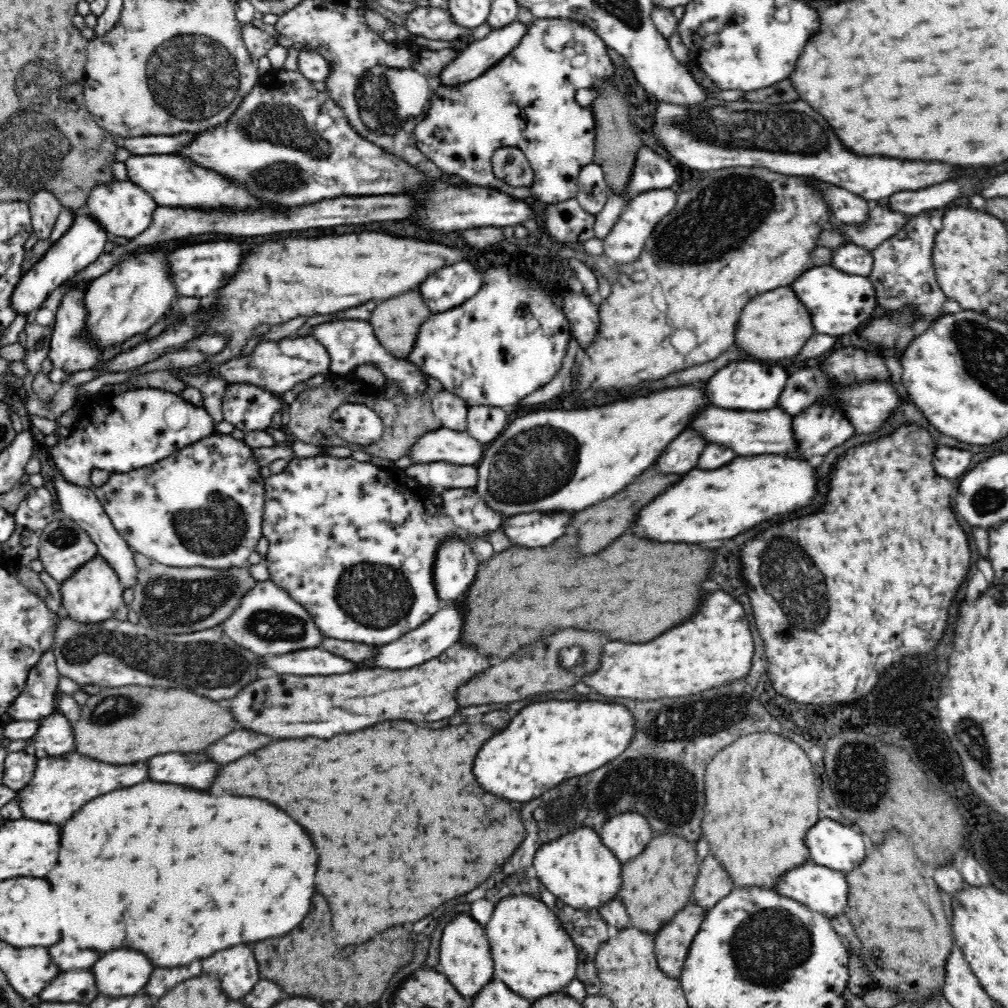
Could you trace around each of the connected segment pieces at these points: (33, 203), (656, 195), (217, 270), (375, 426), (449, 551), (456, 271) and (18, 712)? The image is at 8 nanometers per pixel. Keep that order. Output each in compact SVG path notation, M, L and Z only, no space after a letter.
M40 190L30 198L29 210L34 236L38 240L48 240L62 210L58 199L48 190Z
M668 189L649 190L631 198L630 202L622 209L622 214L616 225L602 240L603 252L608 260L618 266L638 261L644 252L646 240L652 236L652 232L665 216L668 216L675 209L676 200L678 200L676 192Z
M216 240L216 244L202 242L202 244L180 248L170 256L169 264L171 271L174 272L172 281L181 296L211 298L236 276L246 254L248 250L240 242L230 242L230 240Z
M342 404L334 410L330 420L338 436L355 445L372 444L382 436L380 417L362 404Z
M450 538L440 546L434 564L434 586L443 603L459 600L470 590L478 564L470 545L459 538Z
M460 262L460 264L454 264L452 268L444 268L436 276L432 276L432 280L428 280L426 284L422 284L422 288L420 288L422 292L420 293L422 293L426 305L430 307L433 313L441 313L458 307L469 298L472 298L482 286L482 277L483 271L476 268L474 264Z
M48 650L32 668L24 690L8 708L13 720L38 720L57 711L59 673L52 652Z

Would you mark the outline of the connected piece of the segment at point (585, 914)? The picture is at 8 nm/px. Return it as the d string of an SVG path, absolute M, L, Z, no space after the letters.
M540 884L540 899L547 907L556 913L556 918L562 922L563 929L567 931L568 936L576 945L579 952L579 964L575 979L584 984L584 988L588 995L596 996L602 994L602 985L596 968L596 956L599 954L600 946L604 942L608 943L608 924L600 916L598 910L576 910L571 906L566 906L560 902L551 892L545 889L543 884Z

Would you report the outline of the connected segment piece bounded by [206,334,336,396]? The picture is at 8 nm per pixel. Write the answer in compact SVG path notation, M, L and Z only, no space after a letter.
M314 335L302 336L300 338L284 338L278 342L267 341L257 344L251 357L246 361L234 356L232 360L220 364L216 371L206 375L220 375L230 383L248 383L267 390L271 394L283 395L293 386L305 382L314 376L328 378L335 375L330 368L330 353L326 346L320 343Z

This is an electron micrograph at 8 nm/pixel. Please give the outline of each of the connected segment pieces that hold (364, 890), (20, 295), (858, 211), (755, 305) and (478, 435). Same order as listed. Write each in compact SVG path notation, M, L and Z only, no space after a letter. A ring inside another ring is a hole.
M394 720L394 722L380 722L372 728L360 730L356 734L336 734L336 738L330 738L330 740L320 740L320 738L282 740L282 742L274 742L268 748L256 752L254 756L246 756L246 758L240 758L238 762L224 766L220 778L212 786L212 794L258 796L262 800L268 800L268 802L280 806L284 812L294 816L308 830L308 834L312 836L316 848L320 852L320 866L318 866L318 874L316 874L316 890L332 904L330 906L332 916L334 916L334 928L332 930L336 934L334 940L338 944L360 944L360 942L368 940L364 936L366 932L362 932L362 922L374 922L372 926L378 926L380 934L384 934L384 930L390 930L394 926L402 926L402 924L408 924L408 922L414 924L416 920L422 920L424 916L432 914L444 902L454 900L458 896L464 896L464 894L476 890L478 886L482 886L500 866L504 866L504 862L508 862L508 858L524 842L528 832L526 832L526 824L522 822L520 812L514 810L508 800L496 798L494 794L488 794L476 782L476 776L474 776L476 754L480 752L484 742L488 742L488 738L494 738L496 734L498 734L498 730L492 728L490 724L462 724L462 726L448 726L448 728L442 728L442 730L432 730L432 728L422 728L422 726L416 726L416 724L410 724L410 722ZM458 744L464 744L466 752L468 752L466 770L454 770L454 768L440 764L440 758L442 760L444 760L444 756L448 758L448 750L452 750L452 754L456 754L454 750L458 750ZM444 794L446 794L446 838L444 838ZM362 838L368 838L368 842L376 840L378 844L362 844Z
M86 211L75 214L74 221L66 234L46 252L47 254L41 259L41 262L38 262L19 279L12 294L12 309L16 310L16 314L28 314L31 310L39 310L43 306L44 300L56 287L60 286L63 280L87 268L92 262L103 256L103 248L109 237L104 226L101 226L101 223L92 214L88 214Z
M826 186L826 196L836 222L864 226L869 222L872 203L836 186Z
M788 285L759 294L752 302L748 302L740 316L736 342L750 356L762 360L784 360L796 356L814 332L806 306L800 302L794 287Z
M470 406L467 414L467 433L478 442L488 446L494 442L504 428L508 416L506 408L492 408L491 406Z

